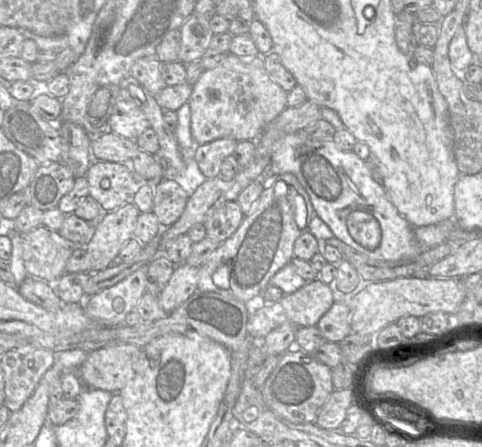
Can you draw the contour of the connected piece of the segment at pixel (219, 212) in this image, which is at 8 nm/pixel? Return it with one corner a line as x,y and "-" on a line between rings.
237,200
223,204
205,221
206,237
221,244
233,235
244,217

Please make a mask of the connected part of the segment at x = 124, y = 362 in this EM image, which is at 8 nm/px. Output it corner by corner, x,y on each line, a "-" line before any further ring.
114,344
88,353
78,369
84,388
120,392
133,378
141,348

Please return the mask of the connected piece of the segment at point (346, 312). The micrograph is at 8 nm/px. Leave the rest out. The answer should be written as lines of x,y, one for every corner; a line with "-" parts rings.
334,302
317,323
327,342
339,343
351,333
351,310
347,302

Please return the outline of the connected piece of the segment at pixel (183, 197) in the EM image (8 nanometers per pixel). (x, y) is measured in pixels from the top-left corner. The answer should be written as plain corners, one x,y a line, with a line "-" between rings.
162,179
154,183
152,212
162,228
173,225
182,215
188,202
189,194
172,179

